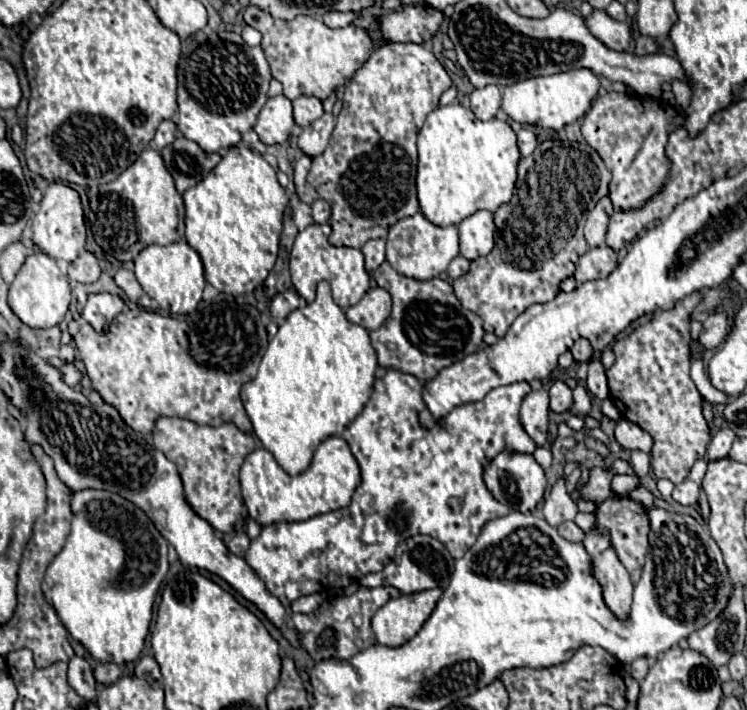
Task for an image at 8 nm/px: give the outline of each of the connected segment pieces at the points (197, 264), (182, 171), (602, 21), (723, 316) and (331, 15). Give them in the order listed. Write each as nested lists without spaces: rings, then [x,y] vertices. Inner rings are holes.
[[[173,242],[167,246],[147,246],[135,258],[135,276],[139,284],[151,298],[171,314],[189,314],[201,302],[201,294],[205,288],[205,272],[199,254],[185,242]]]
[[[181,134],[171,146],[161,150],[161,156],[171,176],[175,178],[175,186],[181,194],[191,186],[199,184],[203,178],[207,178],[207,174],[221,160],[219,154],[203,152],[195,142],[183,138]]]
[[[593,10],[589,18],[585,18],[591,34],[601,40],[607,48],[623,52],[631,40],[631,28],[625,22],[613,20],[605,10]]]
[[[713,312],[703,322],[703,332],[699,336],[703,348],[715,348],[727,336],[727,312]]]
[[[327,12],[327,14],[323,16],[323,22],[325,22],[329,28],[343,28],[343,26],[353,24],[357,18],[359,18],[357,12]]]

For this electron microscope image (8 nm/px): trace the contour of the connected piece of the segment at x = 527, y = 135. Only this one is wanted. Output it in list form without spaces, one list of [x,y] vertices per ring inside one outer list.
[[[521,128],[521,130],[517,132],[517,142],[519,142],[521,156],[529,156],[529,154],[535,150],[535,146],[539,144],[539,142],[537,142],[537,136],[535,136],[531,130],[527,130],[527,128]]]

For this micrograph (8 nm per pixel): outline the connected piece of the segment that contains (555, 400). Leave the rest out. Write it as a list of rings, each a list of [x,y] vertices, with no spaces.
[[[561,380],[553,382],[553,386],[549,388],[549,396],[551,396],[551,404],[549,406],[556,413],[569,410],[573,403],[573,390],[565,382],[561,382]]]

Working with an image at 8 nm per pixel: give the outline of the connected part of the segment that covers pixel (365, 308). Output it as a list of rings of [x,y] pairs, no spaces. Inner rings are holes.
[[[379,286],[371,288],[355,306],[347,310],[347,318],[365,330],[377,330],[391,314],[391,294]]]

